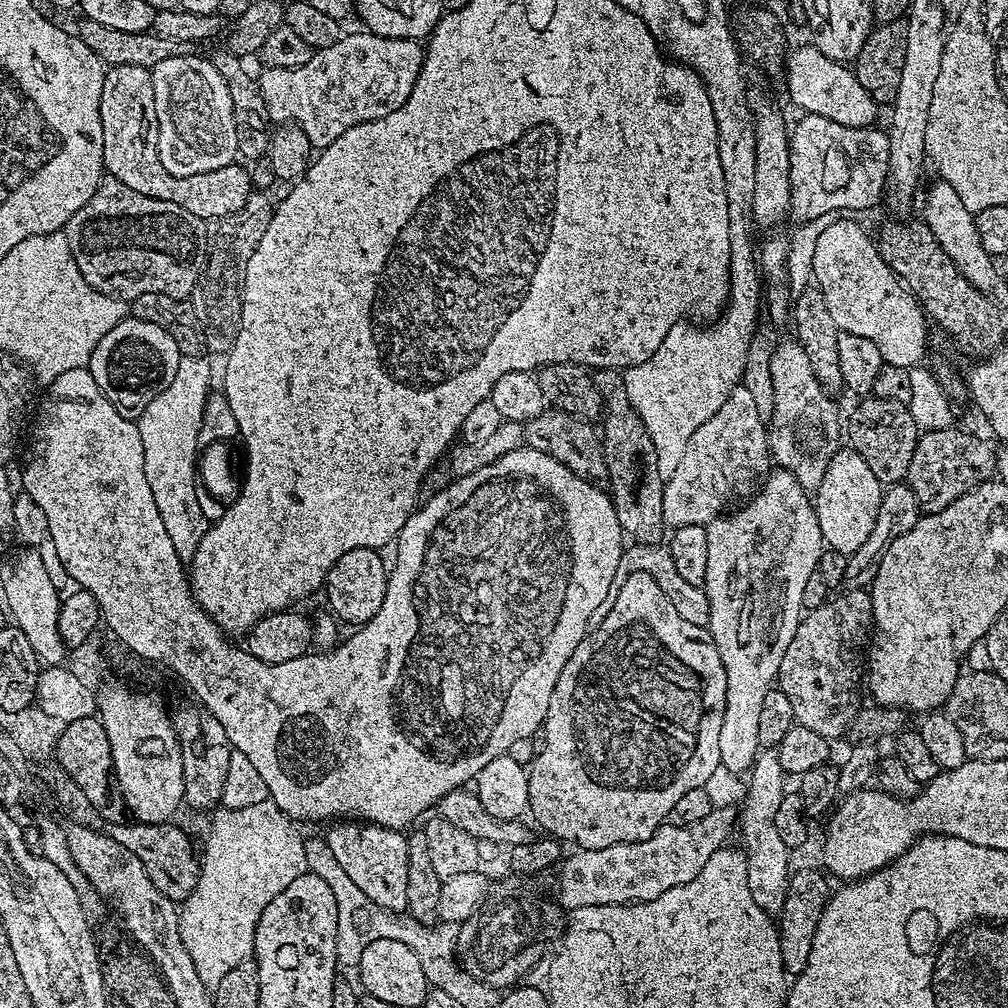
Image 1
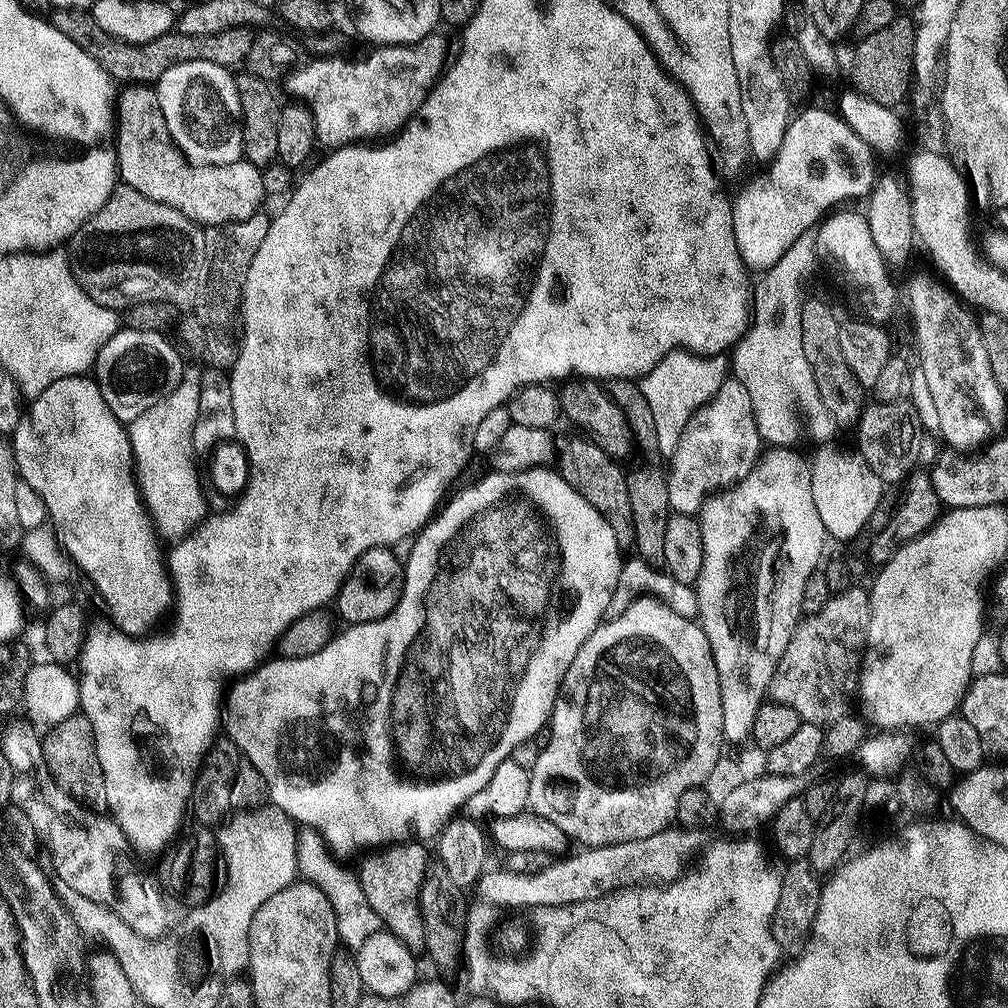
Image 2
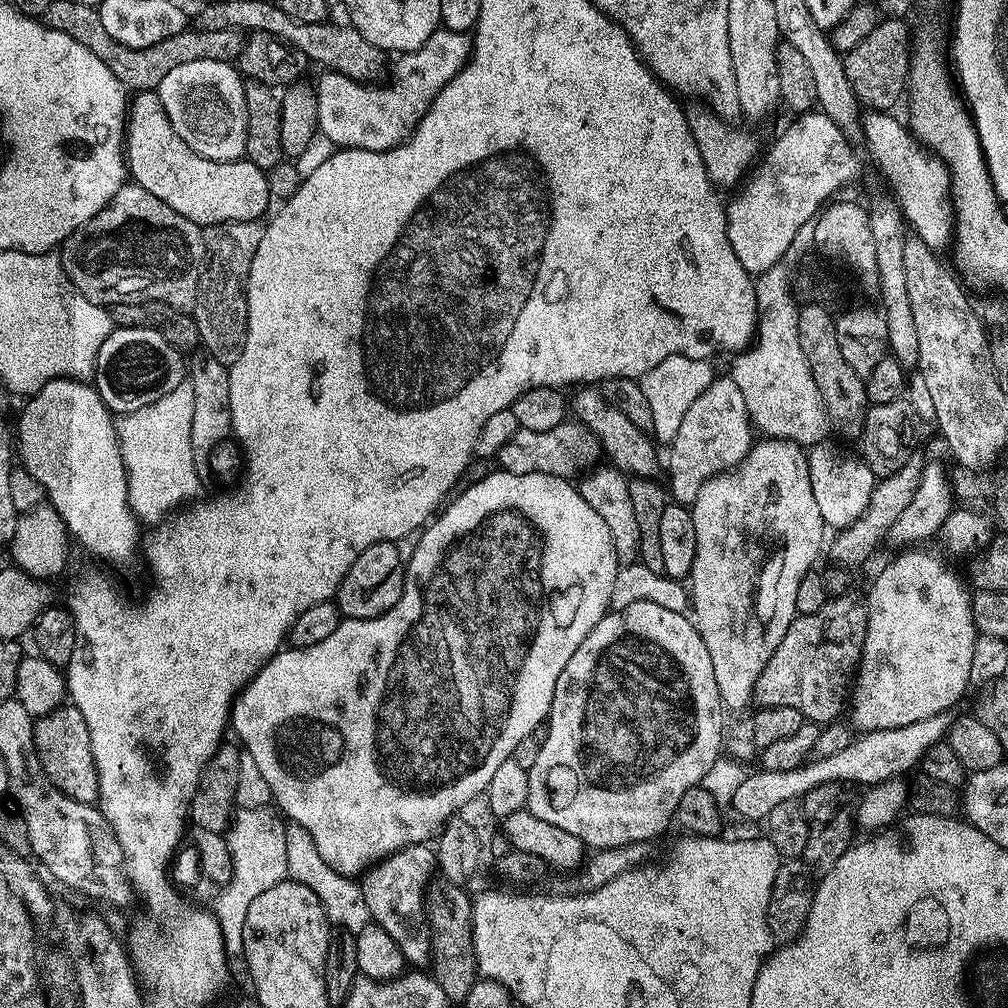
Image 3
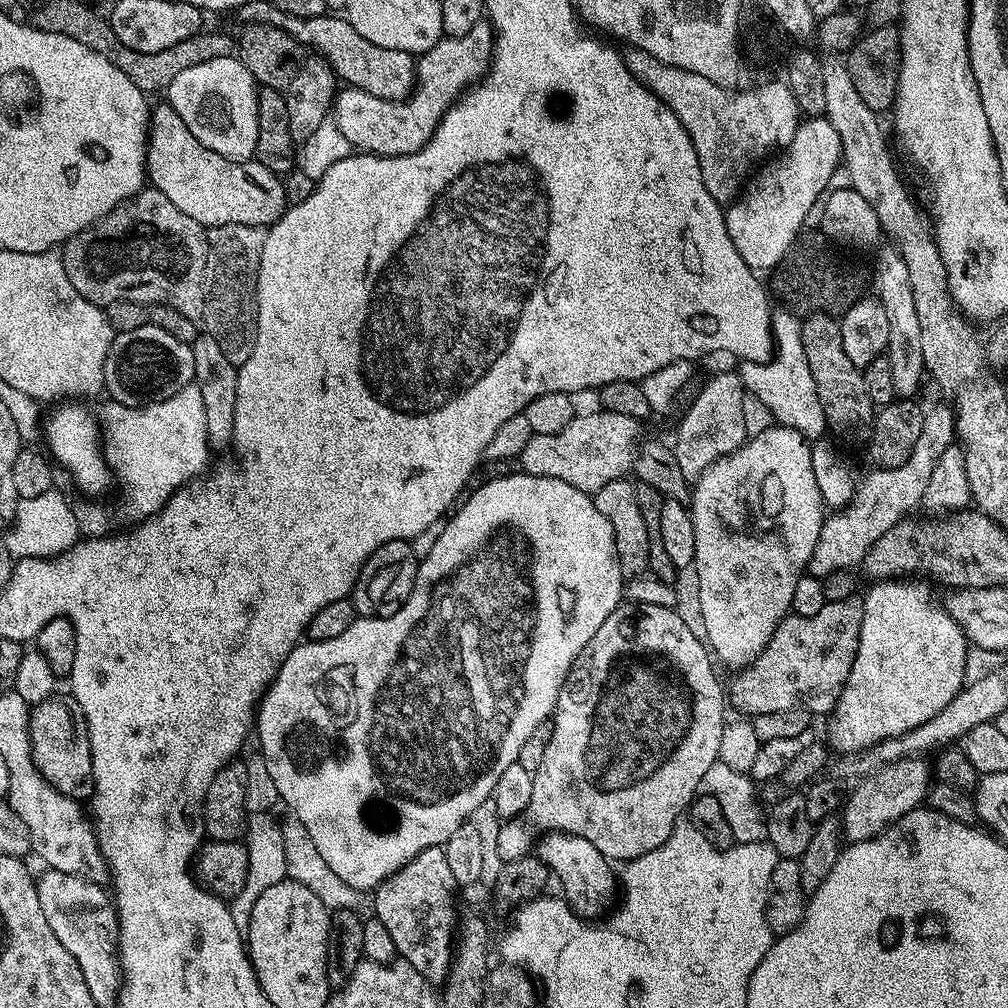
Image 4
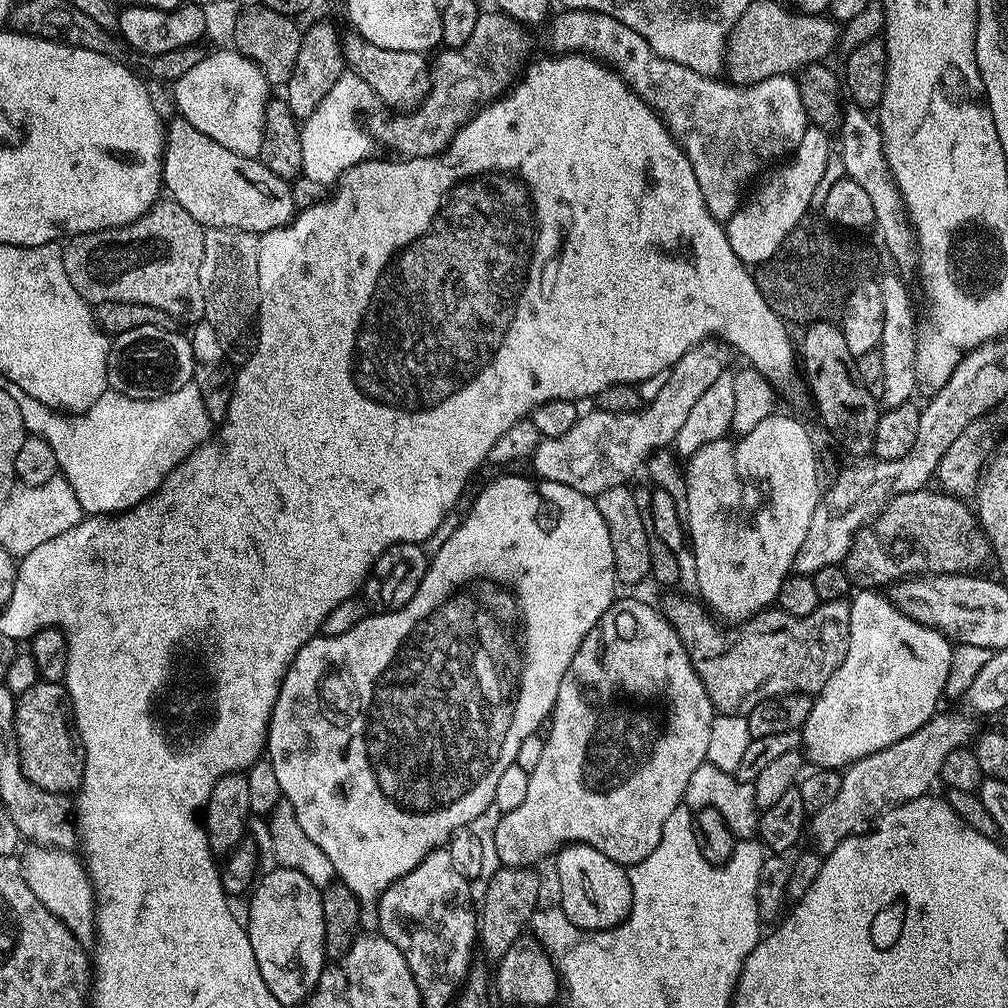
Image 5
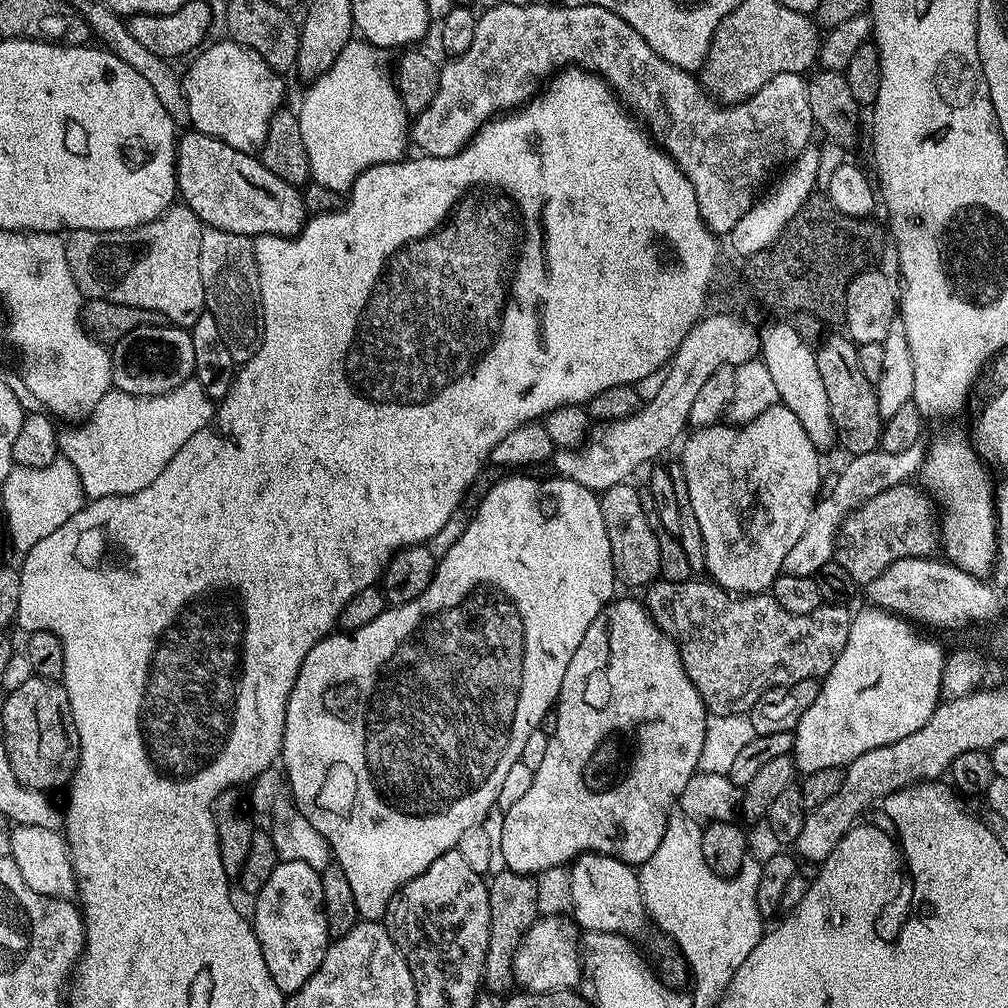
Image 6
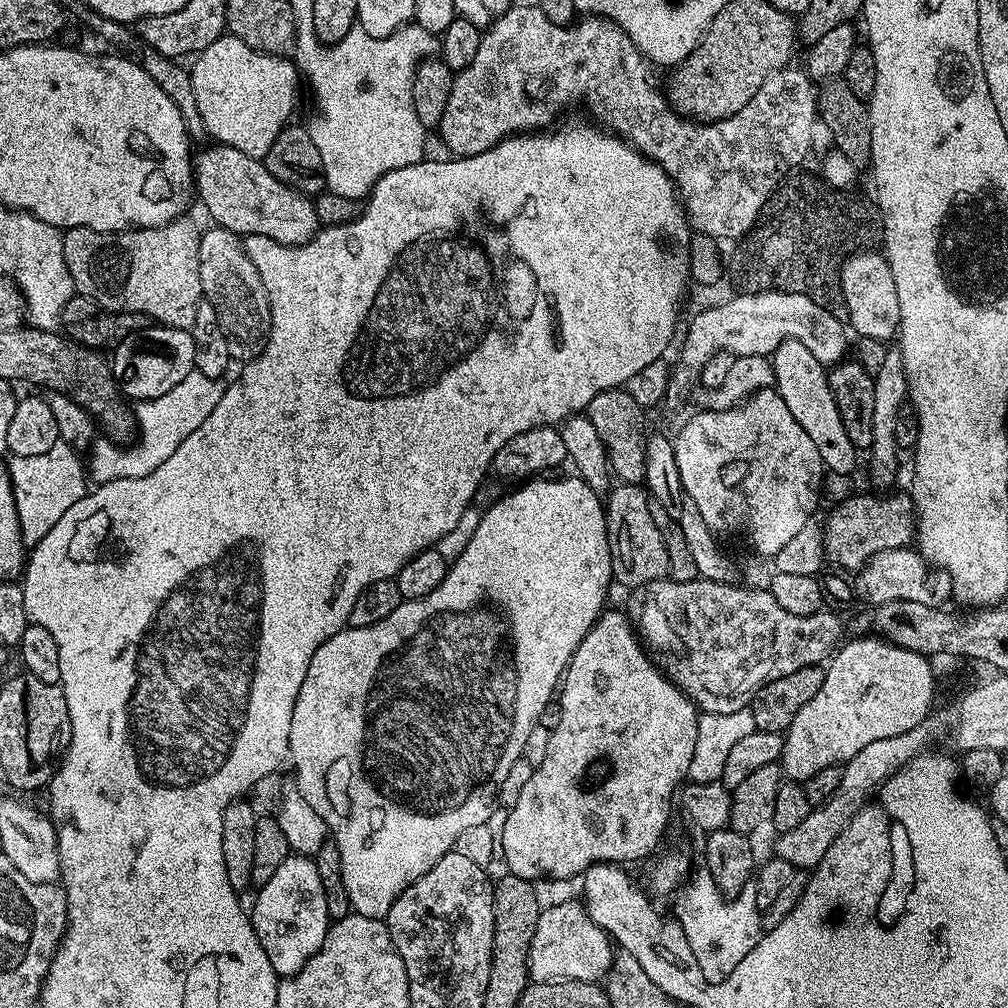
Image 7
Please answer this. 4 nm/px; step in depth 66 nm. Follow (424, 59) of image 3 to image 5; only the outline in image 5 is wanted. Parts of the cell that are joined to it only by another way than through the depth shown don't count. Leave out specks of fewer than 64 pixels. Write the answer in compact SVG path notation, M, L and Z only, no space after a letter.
M481 11L478 22L474 22L474 34L470 34L461 48L441 51L436 64L434 60L430 68L428 93L416 111L407 114L385 114L380 111L369 118L368 124L366 120L366 131L377 145L385 144L393 148L396 151L393 153L400 158L439 156L449 143L450 134L465 123L464 112L471 113L477 106L497 99L508 90L514 78L512 71L524 48L525 29L503 12L491 11Z

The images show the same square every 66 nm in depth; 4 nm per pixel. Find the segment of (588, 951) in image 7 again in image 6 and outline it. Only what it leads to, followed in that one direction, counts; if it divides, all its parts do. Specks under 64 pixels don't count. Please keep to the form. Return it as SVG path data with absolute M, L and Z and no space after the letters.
M541 915L516 945L516 951L512 953L510 975L523 991L554 992L557 988L572 990L581 983L582 952L578 947L578 936L576 940L577 929L565 920L560 916Z

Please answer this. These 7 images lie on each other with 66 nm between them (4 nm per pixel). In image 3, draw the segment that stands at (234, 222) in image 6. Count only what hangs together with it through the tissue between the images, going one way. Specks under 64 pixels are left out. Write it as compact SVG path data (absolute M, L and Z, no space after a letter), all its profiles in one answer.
M159 91L137 92L131 97L126 113L126 172L131 183L150 190L154 198L166 202L170 210L178 210L182 218L201 226L230 224L233 220L246 222L260 220L268 208L268 180L265 169L254 166L246 158L238 160L211 160L202 158L170 126L170 118L160 101Z

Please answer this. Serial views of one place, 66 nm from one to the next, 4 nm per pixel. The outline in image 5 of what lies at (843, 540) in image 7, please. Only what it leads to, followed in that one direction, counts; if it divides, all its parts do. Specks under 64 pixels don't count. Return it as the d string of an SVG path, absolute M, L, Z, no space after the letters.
M925 486L913 492L898 494L888 501L879 516L855 533L848 553L844 555L842 567L857 589L876 590L889 582L903 580L905 576L915 576L917 574L937 576L945 572L946 574L967 576L979 573L981 571L980 567L987 562L988 558L990 560L994 551L988 541L987 533L980 526L975 511L969 505L967 508L964 505L967 503L963 499L943 490L931 492L930 489L931 487Z

